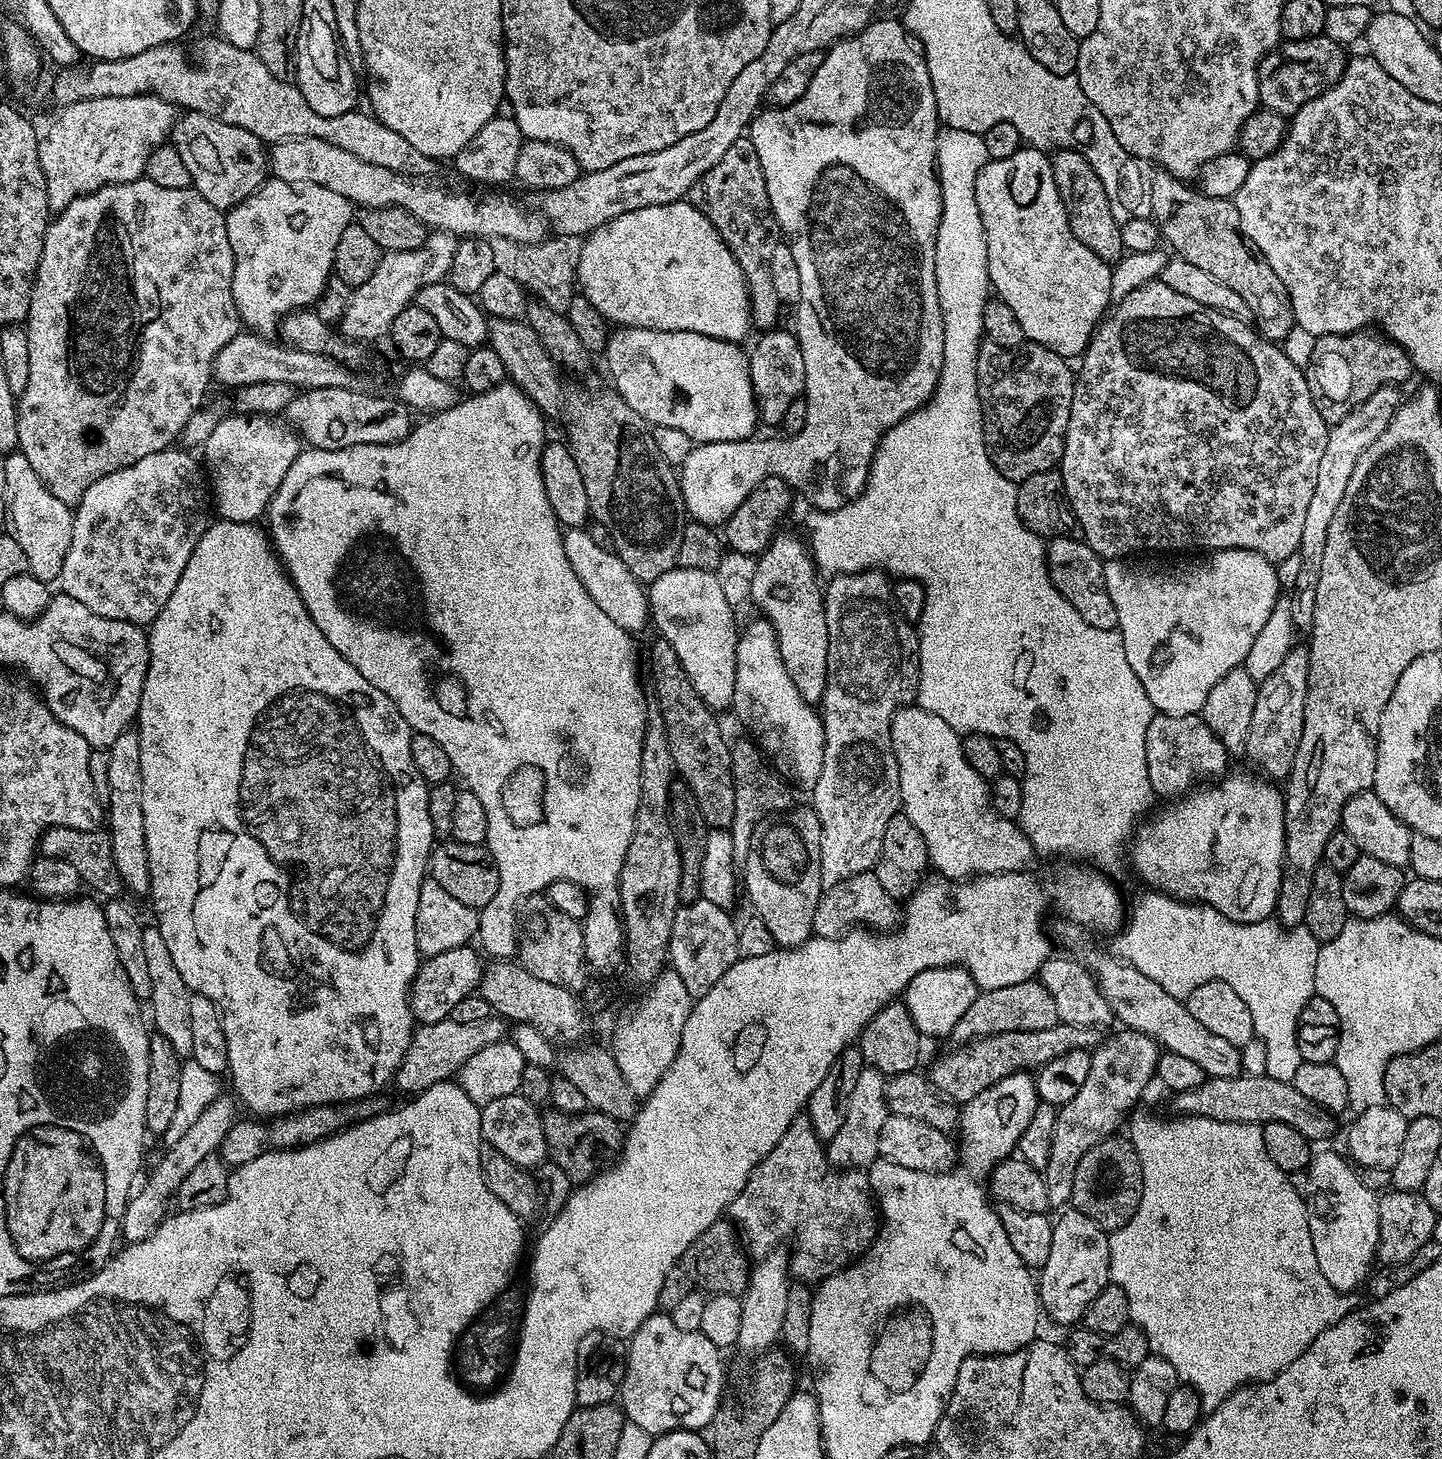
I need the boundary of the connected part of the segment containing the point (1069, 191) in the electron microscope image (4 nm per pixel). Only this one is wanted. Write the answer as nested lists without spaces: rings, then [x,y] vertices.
[[[1061,148],[1051,157],[1054,182],[1058,186],[1058,194],[1062,198],[1062,206],[1068,215],[1070,230],[1082,246],[1090,246],[1098,258],[1106,263],[1115,265],[1121,256],[1125,255],[1122,246],[1122,234],[1120,225],[1116,223],[1114,214],[1110,210],[1110,198],[1090,162],[1082,158],[1082,154],[1073,151],[1072,148]]]

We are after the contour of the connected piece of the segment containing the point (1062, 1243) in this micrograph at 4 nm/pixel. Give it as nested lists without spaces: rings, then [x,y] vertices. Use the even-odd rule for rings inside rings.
[[[1071,1206],[1065,1207],[1057,1216],[1060,1217],[1055,1217],[1052,1225],[1054,1242],[1050,1242],[1050,1258],[1046,1258],[1044,1267],[1038,1272],[1040,1307],[1047,1319],[1049,1316],[1056,1324],[1072,1326],[1083,1321],[1090,1302],[1094,1302],[1110,1282],[1109,1233]]]

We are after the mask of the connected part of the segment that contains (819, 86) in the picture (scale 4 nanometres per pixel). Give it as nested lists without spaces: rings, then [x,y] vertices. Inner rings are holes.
[[[873,19],[871,23],[865,25],[863,29],[855,35],[850,35],[845,39],[837,40],[832,47],[824,52],[824,61],[822,66],[818,66],[818,74],[814,74],[814,78],[810,82],[810,86],[806,90],[806,94],[802,94],[802,98],[798,98],[798,102],[794,102],[785,108],[775,106],[769,107],[767,110],[761,111],[759,115],[753,119],[750,125],[750,138],[754,142],[754,150],[758,150],[758,162],[762,162],[762,174],[766,178],[766,190],[770,198],[770,206],[772,213],[776,215],[776,227],[779,235],[790,246],[790,250],[794,254],[794,262],[798,265],[798,279],[802,282],[802,298],[800,303],[795,305],[796,325],[794,331],[796,340],[802,346],[802,362],[806,366],[806,382],[804,383],[804,394],[802,399],[806,402],[806,426],[802,426],[802,430],[798,430],[798,434],[793,436],[785,435],[784,440],[776,440],[773,444],[763,444],[757,438],[749,438],[747,440],[735,440],[734,442],[710,442],[709,444],[696,444],[690,450],[690,454],[686,457],[686,462],[678,465],[678,479],[680,481],[680,497],[684,499],[684,511],[695,523],[707,524],[709,526],[723,526],[730,518],[730,514],[734,514],[734,510],[738,510],[738,506],[742,506],[742,502],[751,492],[756,489],[759,484],[766,478],[773,476],[774,478],[782,478],[788,483],[793,493],[805,496],[812,503],[813,509],[829,512],[830,510],[838,510],[842,506],[850,503],[860,491],[863,490],[864,484],[868,481],[868,467],[872,464],[872,455],[876,452],[876,446],[881,438],[883,438],[892,427],[894,427],[902,418],[909,416],[914,410],[918,410],[931,398],[936,389],[936,383],[940,377],[942,370],[942,348],[944,347],[944,315],[938,306],[938,286],[936,285],[936,275],[934,274],[934,246],[936,245],[936,235],[938,234],[938,222],[940,221],[940,184],[938,181],[938,169],[936,166],[936,133],[938,131],[938,117],[936,115],[936,103],[934,102],[934,86],[930,82],[930,74],[928,73],[928,63],[925,62],[921,49],[918,47],[915,39],[909,32],[904,29],[903,23],[897,20]]]

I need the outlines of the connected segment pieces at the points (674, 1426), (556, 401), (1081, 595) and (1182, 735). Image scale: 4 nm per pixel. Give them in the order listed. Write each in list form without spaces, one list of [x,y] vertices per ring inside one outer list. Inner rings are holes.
[[[659,1310],[638,1326],[627,1344],[624,1381],[618,1393],[618,1404],[627,1423],[642,1426],[653,1438],[674,1430],[707,1429],[720,1408],[720,1395],[724,1392],[721,1348],[699,1331],[678,1330],[671,1315]]]
[[[492,320],[488,326],[487,347],[502,358],[502,366],[508,371],[507,379],[517,384],[519,388],[534,402],[534,406],[544,413],[545,417],[559,413],[562,408],[562,387],[558,366],[546,354],[546,346],[538,342],[538,334],[527,322],[518,320]]]
[[[1075,535],[1051,537],[1046,544],[1046,555],[1050,582],[1054,582],[1058,594],[1062,594],[1062,598],[1066,598],[1066,602],[1070,602],[1070,606],[1074,606],[1090,626],[1117,631],[1118,610],[1114,610],[1114,602],[1110,602],[1110,594],[1106,590],[1102,557]]]
[[[1156,714],[1153,715],[1150,726],[1146,726],[1146,774],[1157,797],[1179,798],[1201,782],[1223,777],[1229,771],[1228,760],[1229,752],[1210,730],[1210,726],[1206,726],[1203,715]]]

